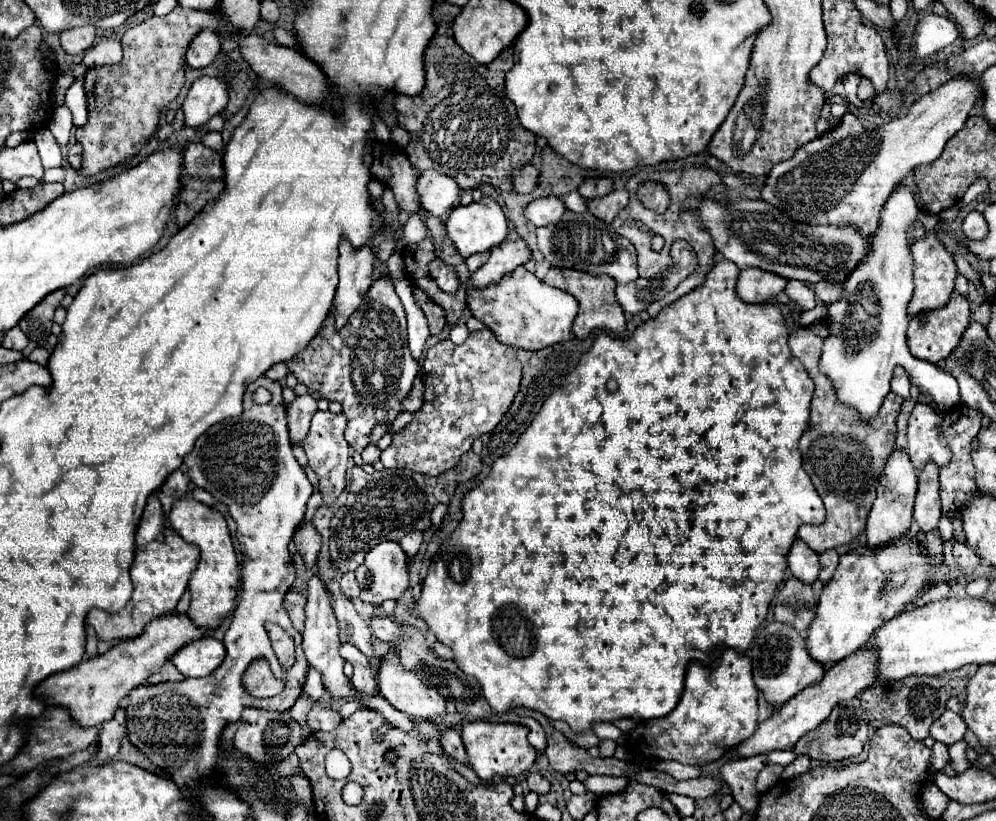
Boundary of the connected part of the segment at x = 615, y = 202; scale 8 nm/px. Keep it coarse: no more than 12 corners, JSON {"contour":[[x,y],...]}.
{"contour":[[613,190],[587,200],[587,208],[603,222],[627,206],[627,190]]}

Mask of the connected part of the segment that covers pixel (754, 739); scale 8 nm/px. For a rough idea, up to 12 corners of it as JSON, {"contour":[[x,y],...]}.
{"contour":[[857,650],[735,746],[741,758],[791,750],[835,704],[875,682],[875,650]]}

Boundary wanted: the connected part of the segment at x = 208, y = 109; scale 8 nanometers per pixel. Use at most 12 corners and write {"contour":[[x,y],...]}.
{"contour":[[201,76],[183,102],[187,126],[203,126],[229,102],[225,78]]}

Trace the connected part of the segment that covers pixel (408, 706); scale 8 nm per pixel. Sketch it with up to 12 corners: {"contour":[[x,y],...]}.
{"contour":[[383,658],[377,686],[407,716],[435,720],[445,698],[399,664]]}

